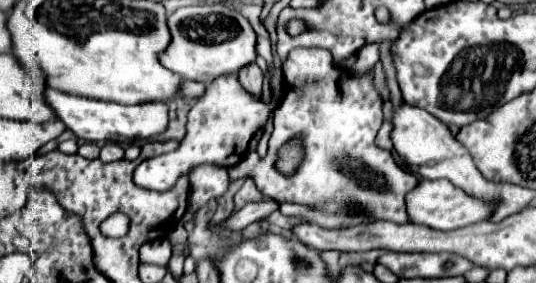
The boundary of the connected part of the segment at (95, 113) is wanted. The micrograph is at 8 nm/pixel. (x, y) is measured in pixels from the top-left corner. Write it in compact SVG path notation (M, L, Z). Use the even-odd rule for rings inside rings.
M46 89L44 91L44 101L52 107L56 117L78 137L84 141L116 141L122 143L126 139L136 139L136 137L156 137L168 127L168 105L156 103L156 105L116 105L114 101L96 101L96 99L86 99L86 97L76 97L68 95L56 89Z

